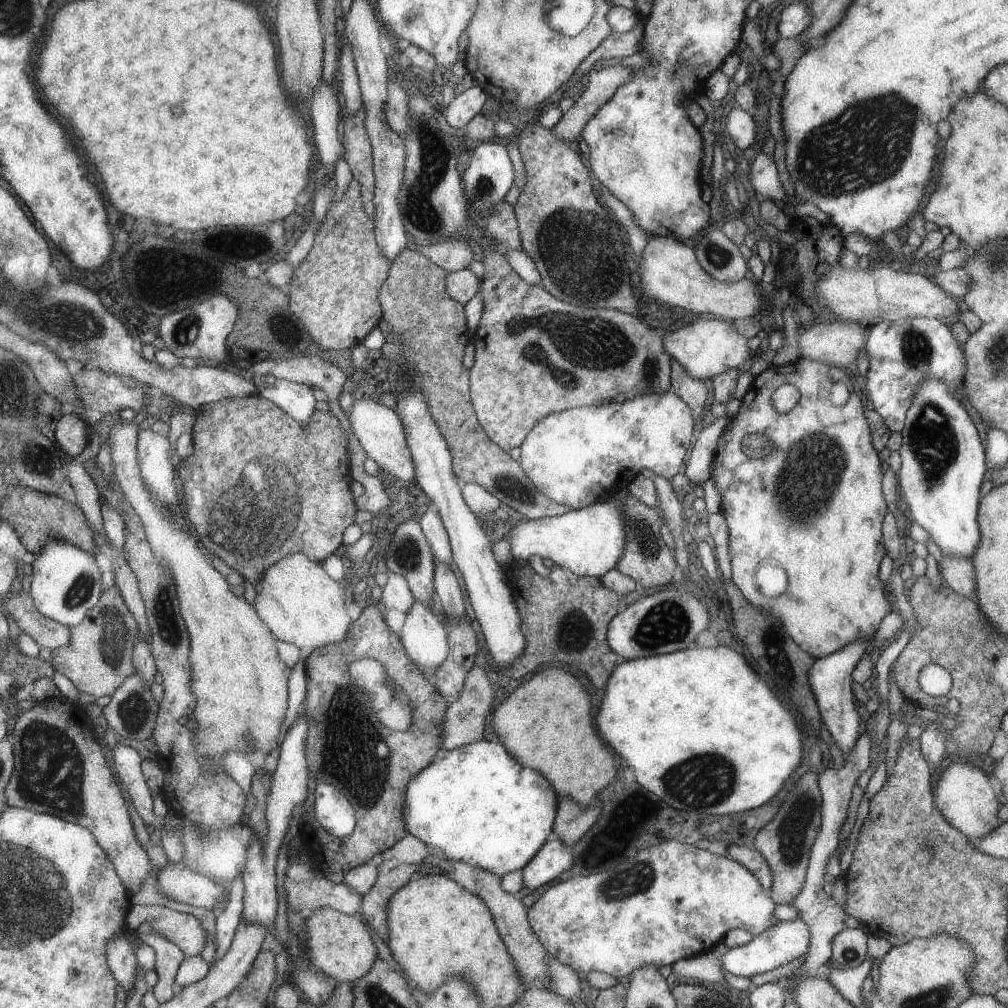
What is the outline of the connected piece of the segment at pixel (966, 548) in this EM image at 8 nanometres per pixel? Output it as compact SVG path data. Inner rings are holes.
M929 377L913 393L910 408L906 410L904 427L900 430L898 452L901 464L896 484L897 491L901 495L900 506L909 507L910 516L929 533L930 540L938 546L941 555L970 558L981 537L977 504L979 504L979 484L984 480L986 462L983 462L983 444L979 440L975 424L971 422L961 402L949 390L950 388L941 379Z

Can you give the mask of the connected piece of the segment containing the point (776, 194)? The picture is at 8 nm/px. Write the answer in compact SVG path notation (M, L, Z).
M758 153L749 168L748 180L754 190L755 195L762 199L771 199L780 202L784 196L781 193L777 170L773 160L765 153Z

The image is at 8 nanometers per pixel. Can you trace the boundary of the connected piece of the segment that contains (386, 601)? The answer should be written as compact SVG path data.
M388 570L386 576L387 580L382 587L379 606L384 613L396 620L396 618L402 618L406 610L409 610L413 596L403 575Z

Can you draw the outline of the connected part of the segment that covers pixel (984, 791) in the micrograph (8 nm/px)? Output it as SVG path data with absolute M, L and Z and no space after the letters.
M953 759L946 769L939 773L933 792L933 802L950 827L958 830L967 839L980 839L999 826L997 820L999 802L987 780L988 776L985 776L981 769Z

